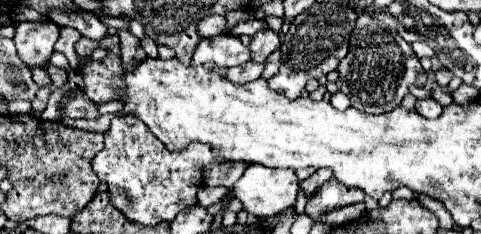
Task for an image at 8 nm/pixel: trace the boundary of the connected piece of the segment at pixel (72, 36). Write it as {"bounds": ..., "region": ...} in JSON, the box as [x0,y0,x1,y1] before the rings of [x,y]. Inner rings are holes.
{"bounds":[55,27,82,70],"region":[[[61,27],[60,31],[60,36],[55,44],[55,51],[64,54],[71,69],[75,70],[80,60],[75,51],[75,44],[82,36],[71,27]]]}

